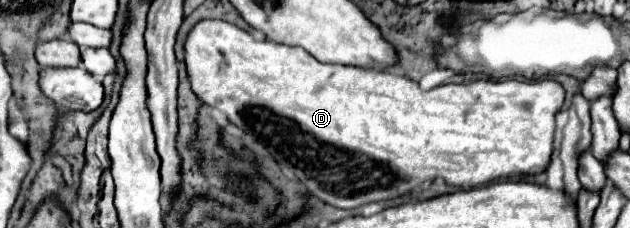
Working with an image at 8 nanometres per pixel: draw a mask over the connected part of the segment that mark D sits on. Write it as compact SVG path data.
M222 20L198 22L188 34L184 50L196 96L204 104L222 110L246 134L254 134L312 196L344 210L404 196L414 186L436 178L444 178L450 186L474 188L498 178L528 176L536 168L548 168L554 150L556 114L566 100L566 90L556 80L476 80L422 90L418 82L392 72L322 64L302 48L268 40L256 42L248 32Z

